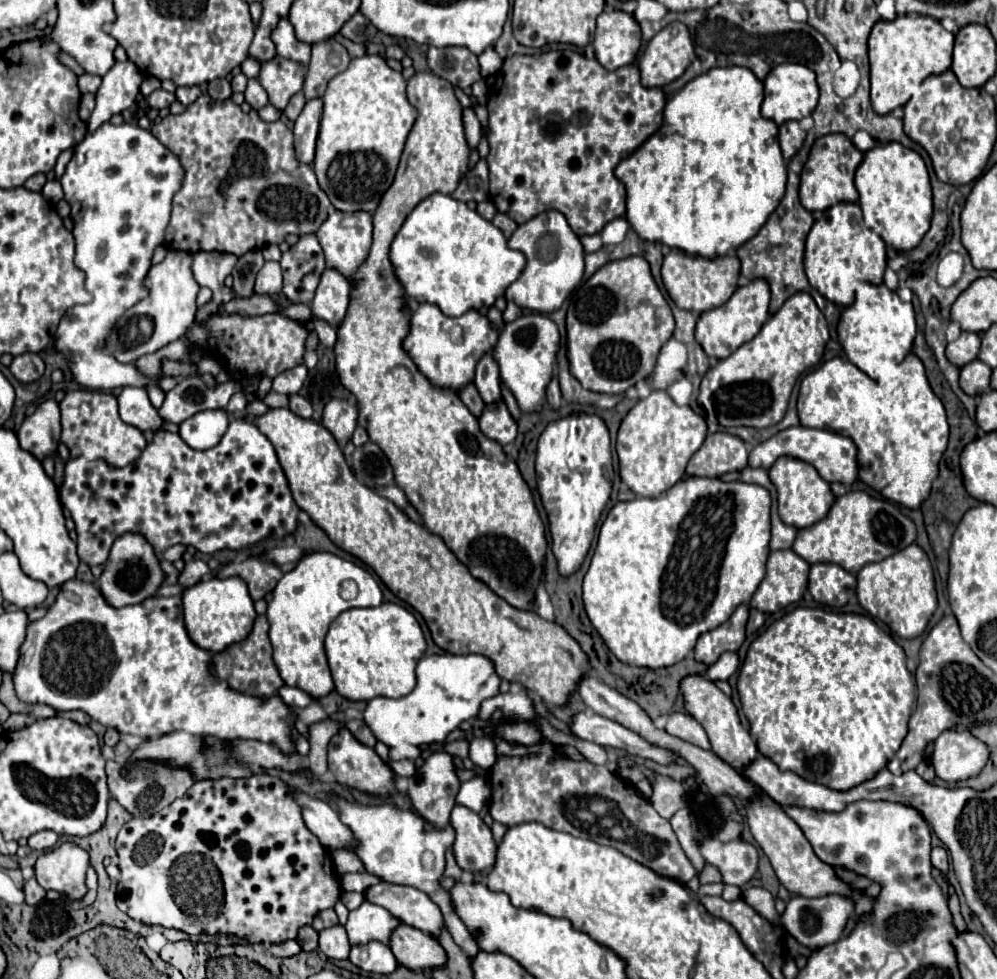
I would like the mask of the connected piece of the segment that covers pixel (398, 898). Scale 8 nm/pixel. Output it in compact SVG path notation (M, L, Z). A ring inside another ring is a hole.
M379 882L365 890L365 900L383 906L395 918L423 930L425 934L437 934L443 928L443 914L439 906L427 894L411 886Z

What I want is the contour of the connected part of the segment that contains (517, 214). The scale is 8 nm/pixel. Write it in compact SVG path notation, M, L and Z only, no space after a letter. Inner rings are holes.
M549 50L539 56L511 56L503 62L503 68L495 74L495 84L489 90L489 102L487 102L487 112L489 112L489 156L487 156L487 166L489 166L489 182L491 182L491 192L489 198L495 204L495 208L509 218L513 218L517 224L523 224L531 218L535 218L541 212L547 210L557 210L567 218L567 224L577 236L585 234L599 234L603 226L625 214L625 186L615 178L613 170L627 156L627 152L637 150L653 132L659 130L663 124L663 108L665 108L665 96L659 88L645 88L639 82L639 70L637 66L623 66L615 72L605 70L597 60L589 60L583 54L575 50Z

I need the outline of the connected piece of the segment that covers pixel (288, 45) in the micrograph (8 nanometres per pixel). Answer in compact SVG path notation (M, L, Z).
M279 18L277 26L271 32L271 40L275 44L275 50L279 56L307 64L311 58L311 44L297 40L293 26L287 18Z

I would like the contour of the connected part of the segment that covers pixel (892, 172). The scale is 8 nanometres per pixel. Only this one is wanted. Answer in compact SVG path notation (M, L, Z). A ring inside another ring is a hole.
M899 142L877 144L865 152L855 174L855 186L859 190L859 206L865 224L875 230L889 248L907 252L919 246L931 224L933 200L927 166L915 150L903 148Z

